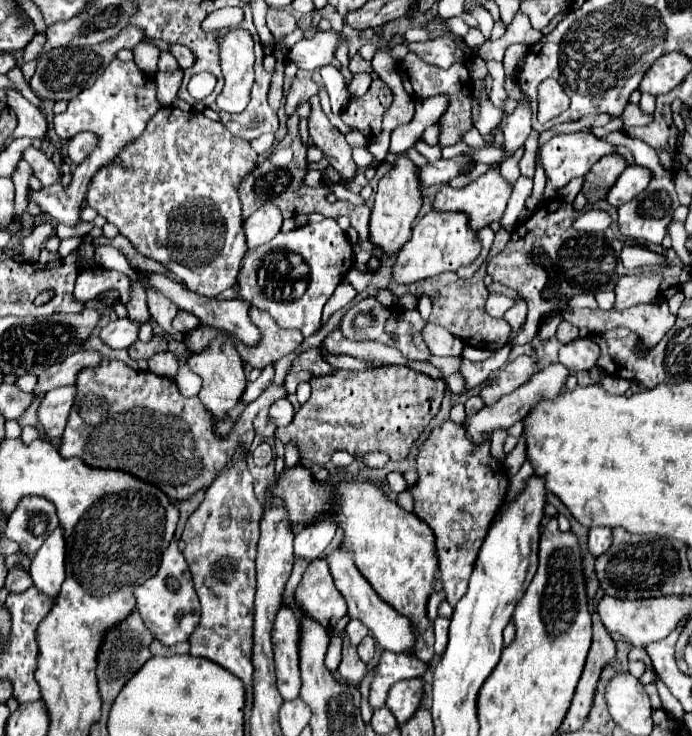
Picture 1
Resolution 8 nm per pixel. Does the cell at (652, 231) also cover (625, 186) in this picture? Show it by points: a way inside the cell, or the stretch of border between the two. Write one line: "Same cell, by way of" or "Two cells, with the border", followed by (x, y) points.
Two cells, with the border (618, 208), (624, 203), (632, 201), (640, 193), (643, 193), (652, 182), (652, 170), (643, 164), (636, 164)

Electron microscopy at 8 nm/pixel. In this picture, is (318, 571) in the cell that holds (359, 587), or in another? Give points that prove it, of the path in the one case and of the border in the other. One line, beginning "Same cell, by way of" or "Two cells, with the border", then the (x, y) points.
Two cells, with the border (341, 546), (336, 547), (330, 555), (326, 555), (326, 561), (338, 591), (342, 593), (346, 600), (347, 613)

